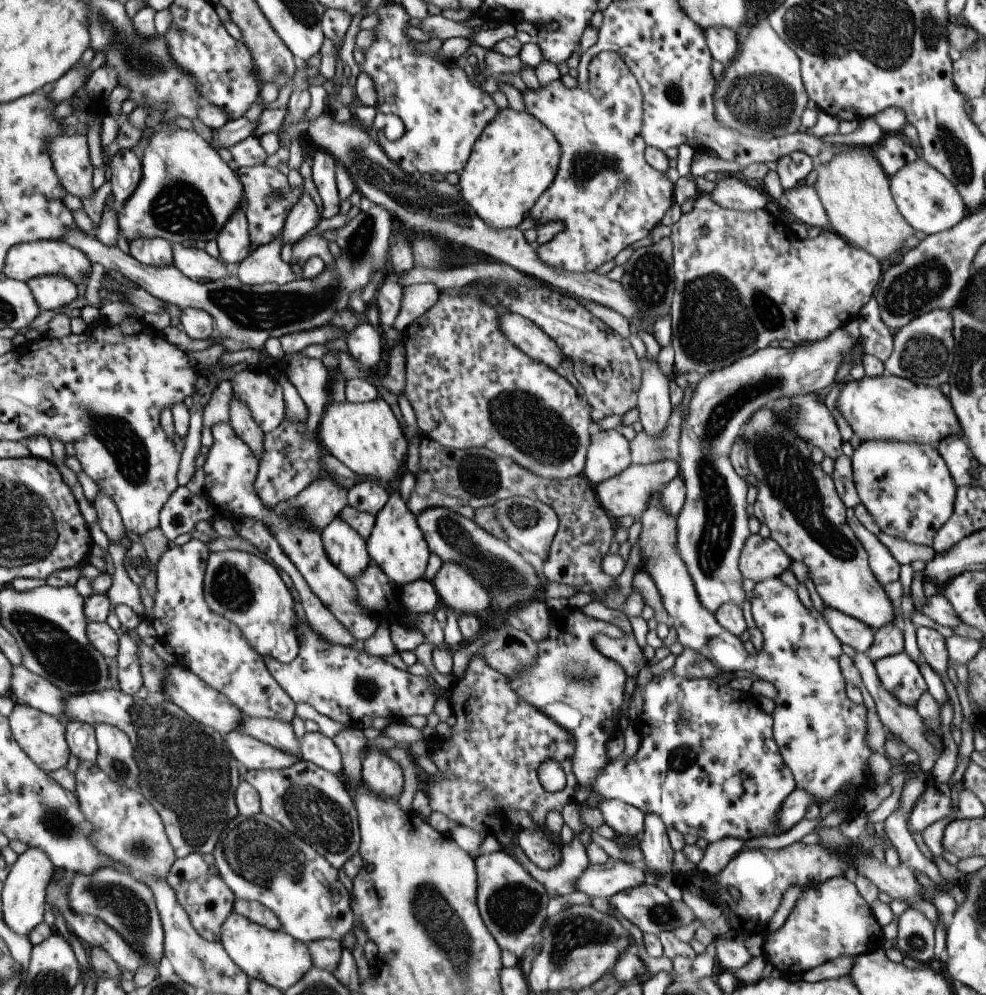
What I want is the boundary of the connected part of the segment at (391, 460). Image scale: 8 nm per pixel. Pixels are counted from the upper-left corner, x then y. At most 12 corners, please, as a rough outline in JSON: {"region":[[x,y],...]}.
{"region":[[381,396],[325,406],[316,436],[355,474],[393,483],[408,442]]}

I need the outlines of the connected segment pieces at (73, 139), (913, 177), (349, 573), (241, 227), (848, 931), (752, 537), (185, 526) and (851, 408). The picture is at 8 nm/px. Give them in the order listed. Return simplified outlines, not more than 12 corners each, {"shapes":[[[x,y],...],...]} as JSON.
{"shapes":[[[85,135],[46,141],[65,192],[89,198],[91,184]],[[921,157],[888,177],[899,214],[917,232],[940,233],[966,208]],[[338,516],[320,530],[325,556],[352,579],[367,568],[366,541]],[[243,200],[214,238],[224,263],[250,254]],[[850,878],[802,890],[762,955],[783,977],[880,948]],[[771,537],[745,539],[742,578],[777,578],[790,558]],[[178,486],[158,514],[171,542],[210,522],[208,499]],[[849,379],[837,408],[860,442],[961,435],[938,387]]]}

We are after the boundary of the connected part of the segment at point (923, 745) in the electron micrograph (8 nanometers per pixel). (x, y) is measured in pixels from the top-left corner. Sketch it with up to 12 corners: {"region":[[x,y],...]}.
{"region":[[865,653],[851,657],[882,726],[929,773],[943,749],[915,708],[881,686]]}

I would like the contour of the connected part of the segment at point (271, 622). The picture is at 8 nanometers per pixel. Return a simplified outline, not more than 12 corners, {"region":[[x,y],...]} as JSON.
{"region":[[208,553],[203,596],[259,657],[298,653],[288,582],[259,556]]}

